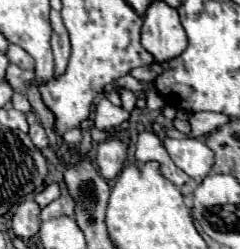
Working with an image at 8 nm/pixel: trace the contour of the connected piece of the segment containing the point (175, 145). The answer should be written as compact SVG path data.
M168 137L164 141L164 147L170 159L176 163L176 167L180 167L196 183L202 183L202 179L212 171L214 153L200 139L194 139L194 137L170 139Z

